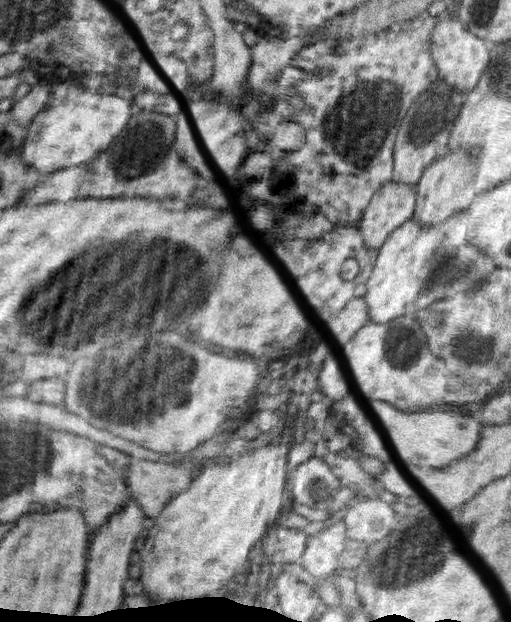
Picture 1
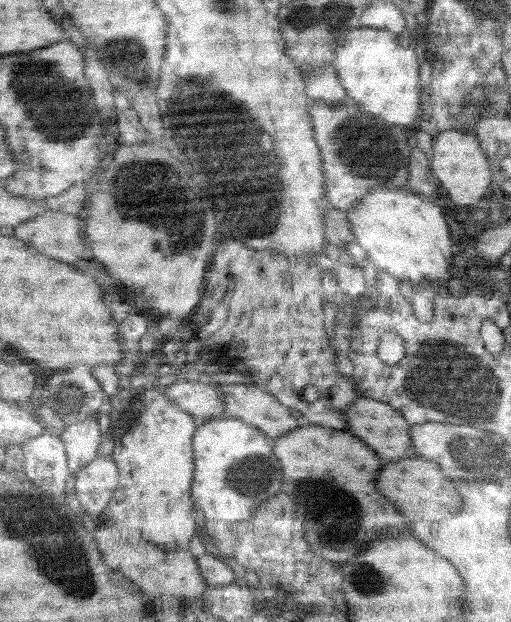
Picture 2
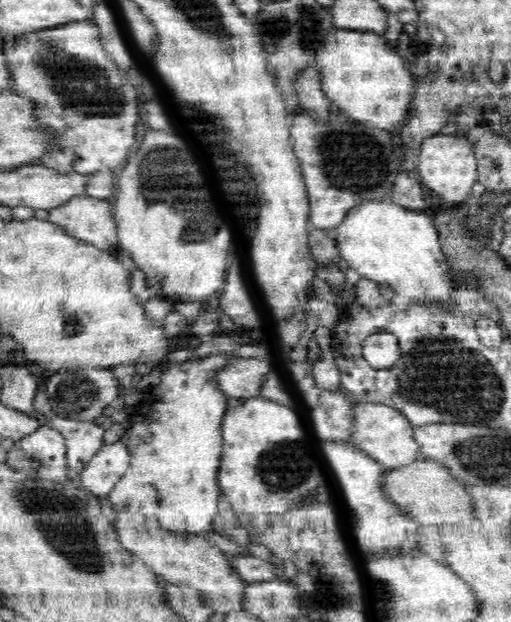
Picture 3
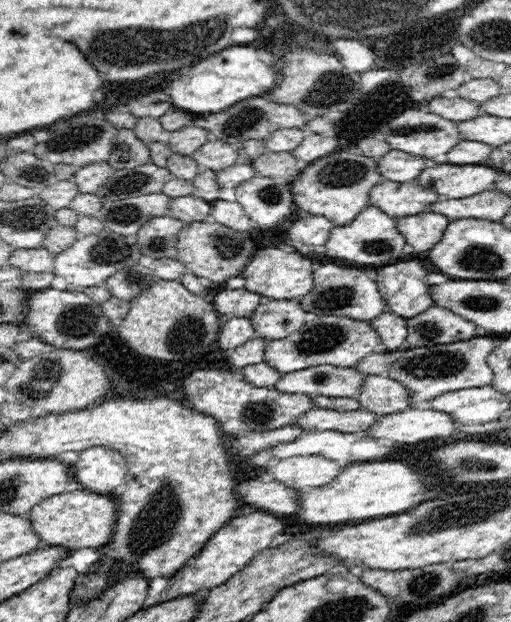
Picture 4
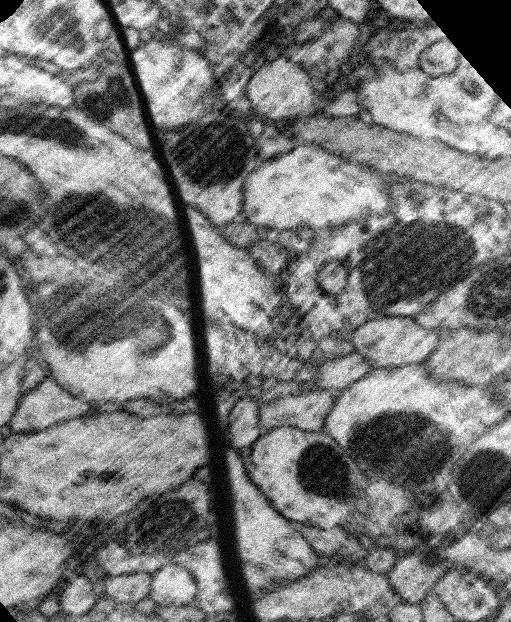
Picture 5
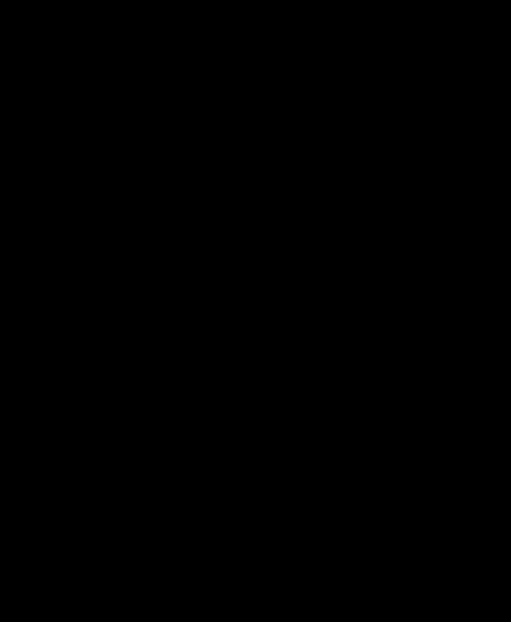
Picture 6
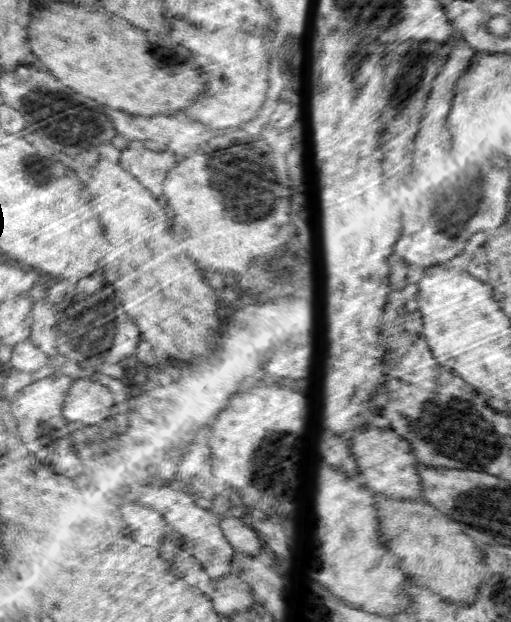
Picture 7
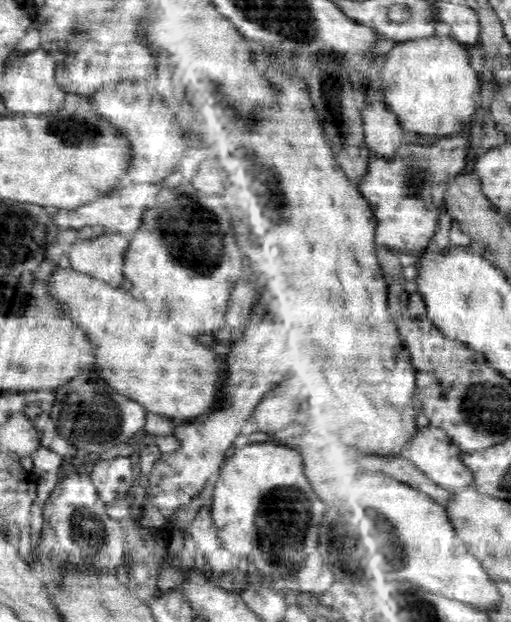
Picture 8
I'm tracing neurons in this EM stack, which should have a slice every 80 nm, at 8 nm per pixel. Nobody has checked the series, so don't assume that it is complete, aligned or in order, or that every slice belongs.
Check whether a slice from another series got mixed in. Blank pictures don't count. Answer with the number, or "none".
4

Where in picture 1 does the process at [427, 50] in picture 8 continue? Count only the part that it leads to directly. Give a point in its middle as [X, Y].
[83, 124]

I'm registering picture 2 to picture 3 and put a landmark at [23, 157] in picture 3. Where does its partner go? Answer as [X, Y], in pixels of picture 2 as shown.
[1, 177]

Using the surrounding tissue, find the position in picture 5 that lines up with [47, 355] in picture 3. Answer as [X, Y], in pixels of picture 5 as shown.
[111, 515]

